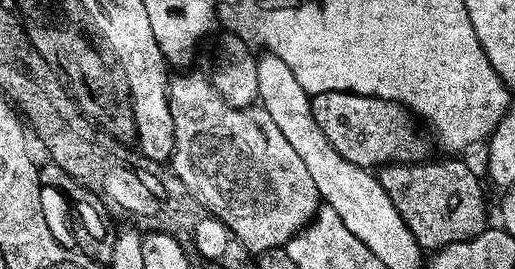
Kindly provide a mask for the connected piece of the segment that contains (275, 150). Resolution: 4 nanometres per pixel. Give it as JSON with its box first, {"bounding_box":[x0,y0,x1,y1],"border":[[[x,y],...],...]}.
{"bounding_box":[171,74,323,253],"border":[[[204,74],[176,83],[177,80],[171,87],[174,117],[172,174],[177,175],[183,185],[187,185],[191,197],[195,197],[195,201],[199,201],[199,205],[213,218],[225,224],[250,253],[284,248],[293,235],[313,222],[323,203],[318,186],[313,182],[311,173],[307,172],[307,165],[303,165],[299,153],[291,149],[287,137],[279,133],[279,125],[271,121],[271,113],[267,113],[264,107],[231,107]]]}

